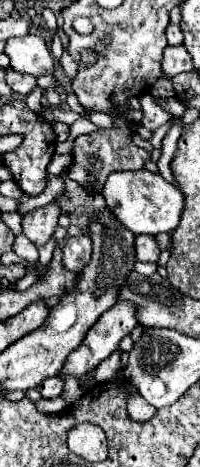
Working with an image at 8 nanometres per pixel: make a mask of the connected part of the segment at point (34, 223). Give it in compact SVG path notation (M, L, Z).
M50 202L42 208L36 208L28 214L24 214L22 234L28 240L32 240L36 244L36 248L40 248L52 238L56 226L58 226L58 216L60 216L60 208L56 202Z

